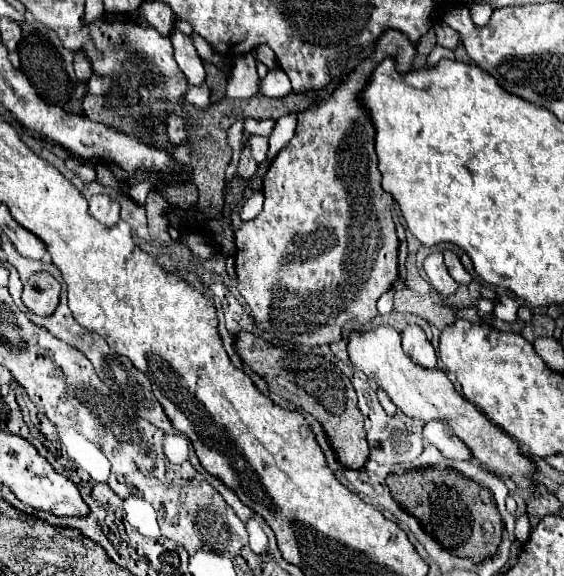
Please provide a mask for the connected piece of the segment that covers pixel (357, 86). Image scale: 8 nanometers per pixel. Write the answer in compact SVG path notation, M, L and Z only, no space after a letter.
M395 29L383 31L383 35L375 43L375 51L365 61L361 61L361 65L353 73L349 73L341 81L341 85L329 95L329 99L323 101L323 105L319 103L317 109L307 109L307 111L303 111L299 115L299 123L297 123L297 129L295 129L293 139L271 161L269 171L263 177L263 195L265 195L263 211L255 219L243 223L235 231L235 243L237 243L237 261L235 261L237 263L237 289L243 295L243 299L247 301L247 305L251 307L251 313L253 313L253 319L255 319L255 325L257 325L259 331L265 331L265 333L269 333L275 339L293 341L293 343L307 345L307 347L321 347L321 345L331 345L331 343L341 341L341 331L343 331L343 325L347 321L357 321L357 323L363 323L365 325L365 323L371 323L377 317L377 307L375 307L377 299L385 291L389 291L391 285L395 283L395 279L399 277L399 271L397 271L397 247L399 247L399 239L395 235L395 223L391 219L393 197L387 191L383 191L383 187L381 187L381 173L377 169L375 139L373 139L375 137L375 129L373 129L373 123L371 123L369 115L359 105L359 93L363 91L365 83L369 81L369 75L373 73L373 69L385 57L395 57L397 59L397 69L399 71L409 71L415 53L417 53L417 49L415 49L413 43L407 41L405 33L395 31Z

